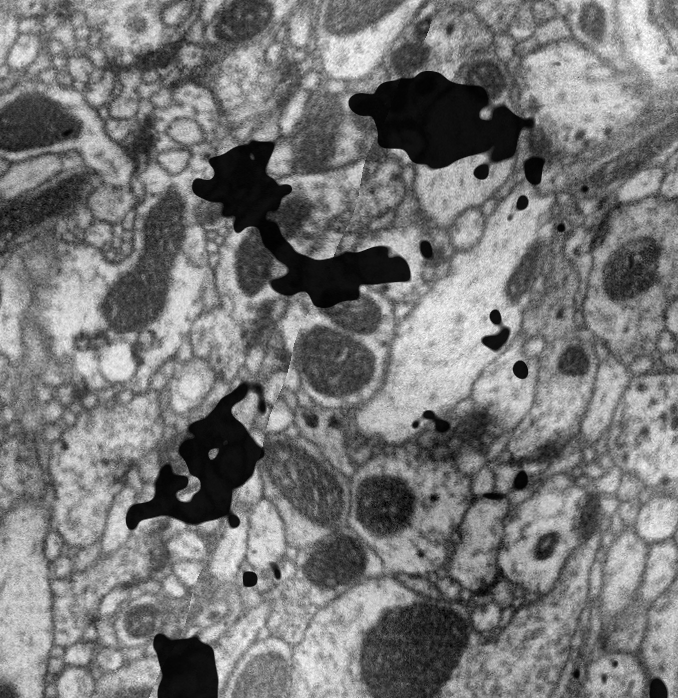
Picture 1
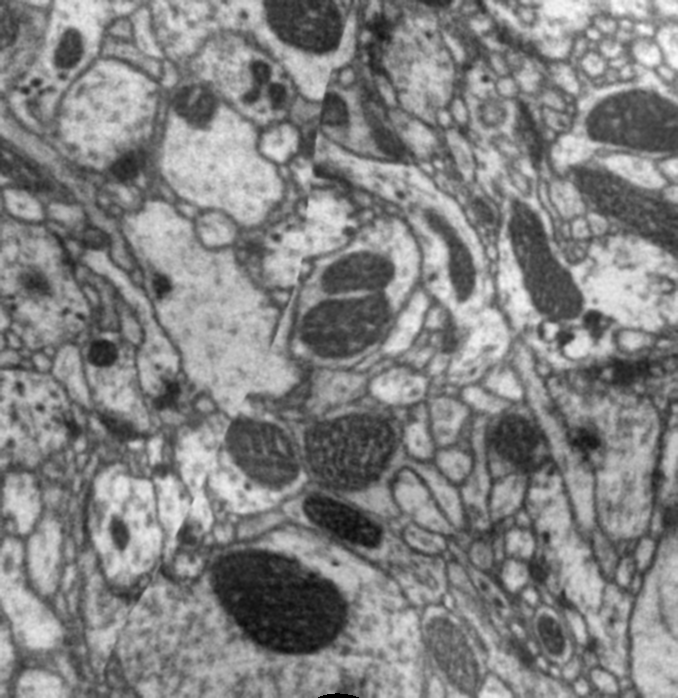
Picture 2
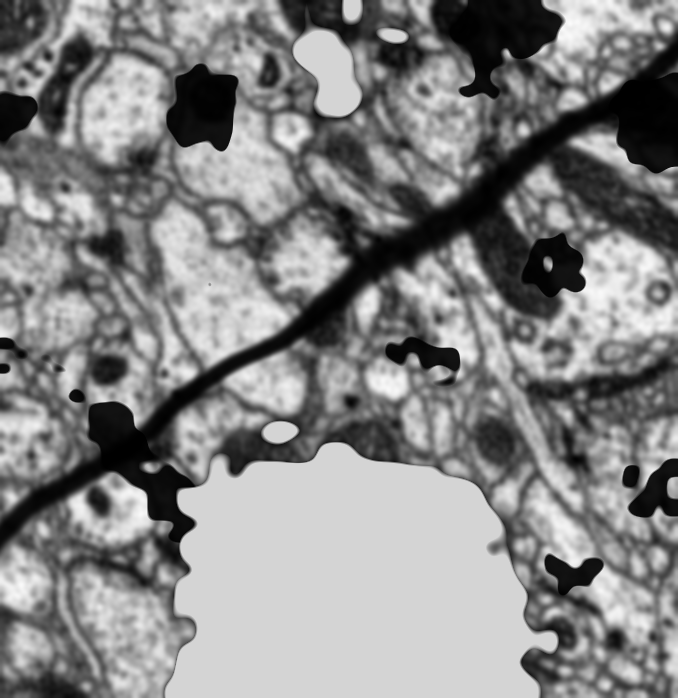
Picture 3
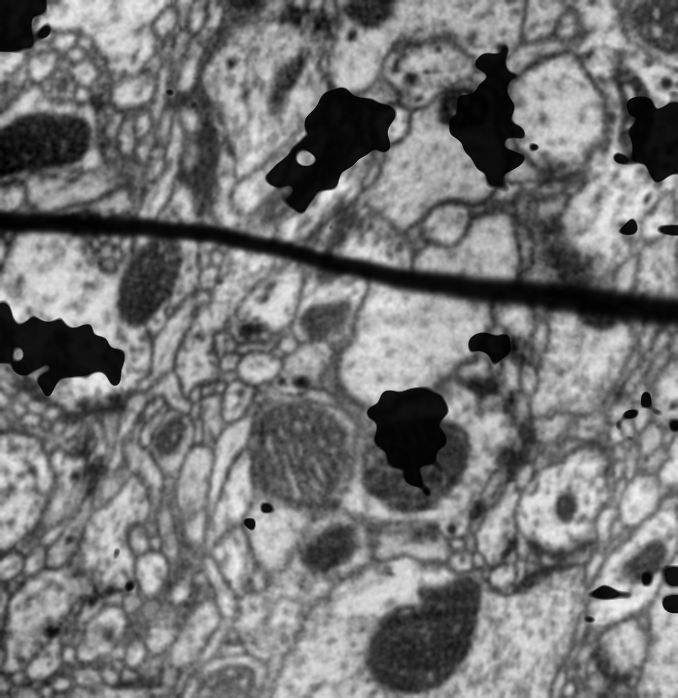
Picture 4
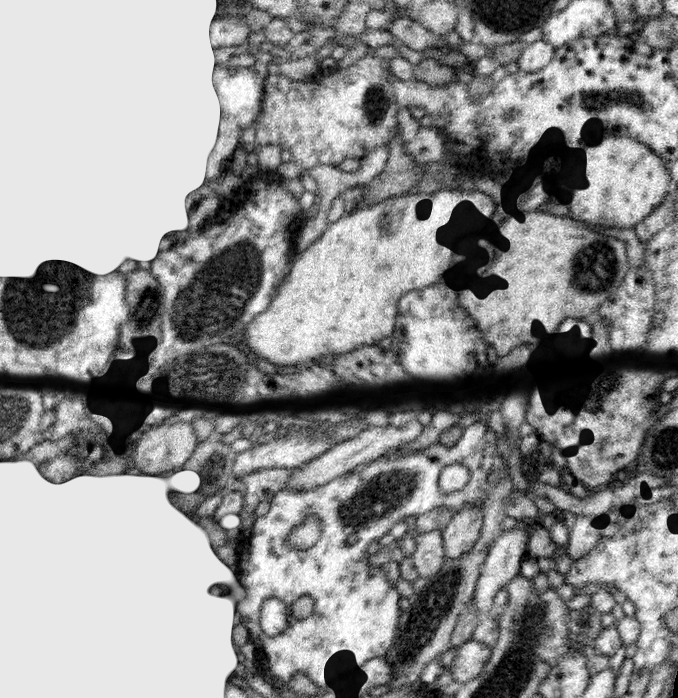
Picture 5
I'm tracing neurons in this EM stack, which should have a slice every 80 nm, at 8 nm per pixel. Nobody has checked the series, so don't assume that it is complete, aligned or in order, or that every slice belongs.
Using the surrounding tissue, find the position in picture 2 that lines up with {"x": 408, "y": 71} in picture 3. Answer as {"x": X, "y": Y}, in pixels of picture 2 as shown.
{"x": 387, "y": 33}

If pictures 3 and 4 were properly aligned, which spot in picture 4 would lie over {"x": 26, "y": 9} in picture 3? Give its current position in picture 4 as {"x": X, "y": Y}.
{"x": 663, "y": 11}

